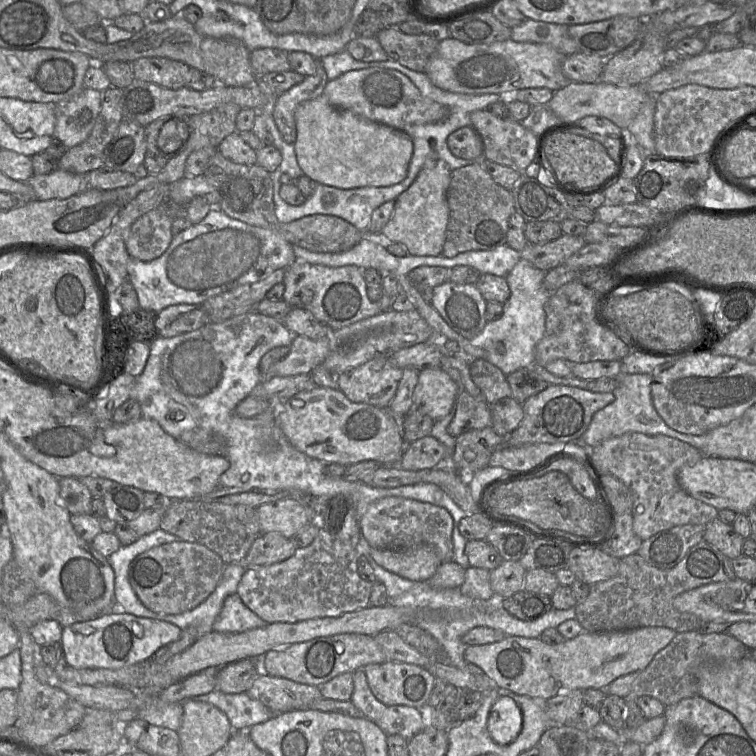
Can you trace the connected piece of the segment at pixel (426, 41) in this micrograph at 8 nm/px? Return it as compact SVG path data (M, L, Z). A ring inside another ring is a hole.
M385 27L376 35L388 60L394 60L407 68L426 72L426 66L438 47L439 41L429 35L409 35L397 27Z

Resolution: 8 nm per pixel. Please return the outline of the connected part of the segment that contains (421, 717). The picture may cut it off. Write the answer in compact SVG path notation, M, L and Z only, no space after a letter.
M363 669L353 673L352 703L387 736L400 735L410 740L426 728L427 713L405 705L389 706L379 701L369 688Z

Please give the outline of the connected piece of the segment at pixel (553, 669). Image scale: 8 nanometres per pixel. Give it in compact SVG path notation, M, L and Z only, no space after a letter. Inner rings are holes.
M641 627L610 632L586 632L561 644L547 644L540 638L506 636L503 640L485 645L472 645L465 649L465 660L479 667L499 688L532 699L548 700L561 693L588 688L606 690L617 678L644 670L654 656L665 648L677 632L666 627Z

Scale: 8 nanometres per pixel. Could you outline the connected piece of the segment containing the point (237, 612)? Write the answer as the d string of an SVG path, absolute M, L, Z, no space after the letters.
M232 594L225 600L213 630L221 633L240 633L261 628L267 624L252 612L237 594Z

